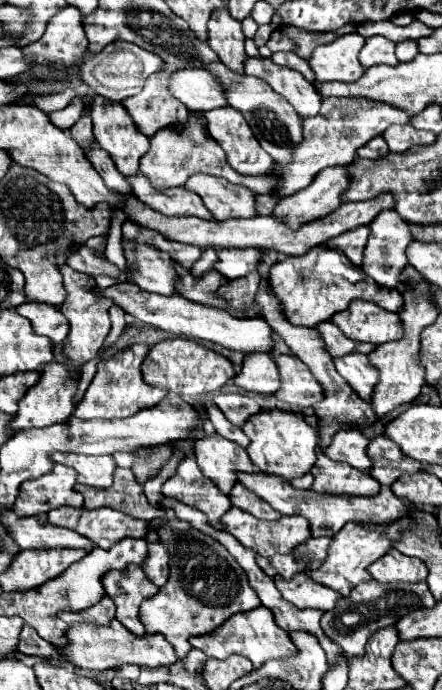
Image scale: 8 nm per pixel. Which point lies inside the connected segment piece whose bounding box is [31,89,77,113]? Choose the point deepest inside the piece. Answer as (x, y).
(48, 103)

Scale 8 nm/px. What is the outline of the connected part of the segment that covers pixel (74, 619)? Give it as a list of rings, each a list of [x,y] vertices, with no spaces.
[[[103,597],[97,605],[85,609],[85,611],[63,611],[59,613],[59,617],[69,623],[69,625],[77,625],[77,623],[93,623],[93,625],[107,625],[113,617],[115,617],[115,605],[111,601],[111,597]]]

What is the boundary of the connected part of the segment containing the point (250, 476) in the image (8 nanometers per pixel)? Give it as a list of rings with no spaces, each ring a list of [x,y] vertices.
[[[239,473],[239,483],[251,489],[255,495],[263,497],[281,515],[303,515],[311,525],[313,537],[333,537],[341,531],[341,527],[347,521],[391,523],[405,517],[413,509],[413,503],[407,503],[405,499],[395,497],[389,487],[383,487],[381,493],[375,497],[347,497],[347,495],[315,493],[311,489],[295,489],[289,481],[283,481],[281,477],[271,477],[265,473]]]

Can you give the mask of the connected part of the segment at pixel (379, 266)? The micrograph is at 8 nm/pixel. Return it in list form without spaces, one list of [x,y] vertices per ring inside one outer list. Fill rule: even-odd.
[[[387,209],[387,211],[379,213],[379,217],[375,217],[375,221],[371,221],[369,229],[371,229],[371,235],[369,235],[369,241],[367,241],[367,247],[363,253],[361,269],[373,281],[377,281],[381,287],[395,289],[399,285],[399,277],[401,277],[403,269],[409,265],[407,255],[405,255],[407,245],[413,241],[409,223],[403,221],[403,217],[399,217],[399,213],[395,213],[395,209]]]

